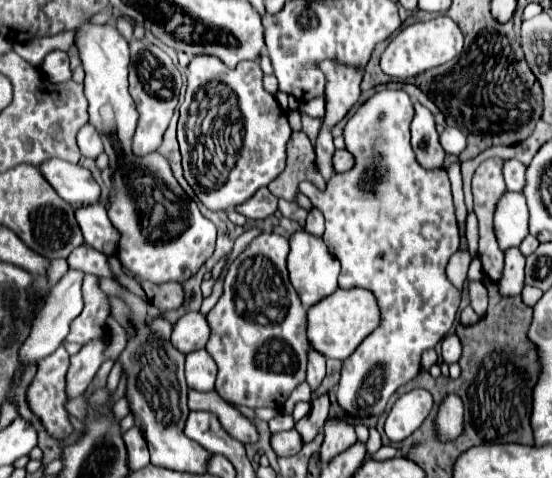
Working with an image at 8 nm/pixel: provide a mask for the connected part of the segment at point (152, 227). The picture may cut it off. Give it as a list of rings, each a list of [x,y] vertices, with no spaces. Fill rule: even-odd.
[[[86,22],[78,30],[76,46],[80,48],[80,60],[86,70],[84,94],[88,100],[88,124],[102,136],[104,152],[110,158],[112,192],[108,196],[108,218],[120,232],[116,258],[138,282],[184,282],[212,256],[216,228],[182,190],[162,154],[154,152],[140,158],[132,152],[138,112],[128,92],[130,48],[124,36],[114,26]]]

